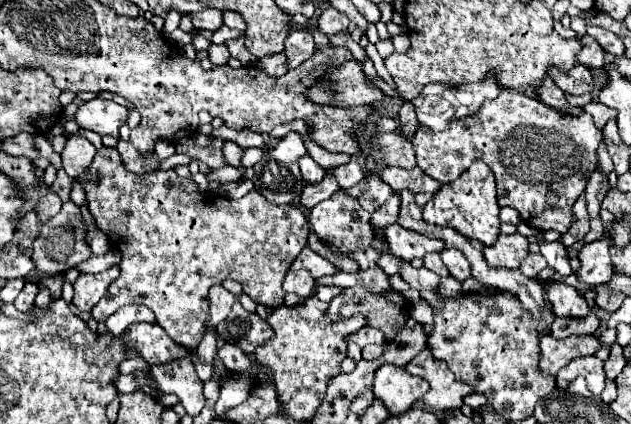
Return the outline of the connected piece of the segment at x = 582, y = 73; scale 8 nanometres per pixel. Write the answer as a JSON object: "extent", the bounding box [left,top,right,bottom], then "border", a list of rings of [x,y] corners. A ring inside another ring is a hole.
{"extent":[547,64,593,96],"border":[[[575,64],[569,72],[559,70],[557,66],[551,66],[547,74],[549,74],[549,78],[553,78],[553,82],[563,92],[579,96],[579,94],[587,94],[593,90],[593,76],[591,76],[589,68],[585,68],[581,64]]]}

